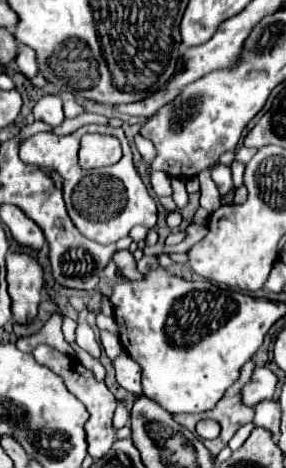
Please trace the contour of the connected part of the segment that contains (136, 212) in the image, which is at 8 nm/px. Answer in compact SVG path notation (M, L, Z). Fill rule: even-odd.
M87 124L67 136L35 134L21 144L19 156L25 164L49 168L63 178L63 200L67 204L67 212L69 212L73 224L79 228L79 232L93 242L115 244L117 240L125 238L133 226L141 224L145 228L153 228L157 222L157 202L153 200L153 196L149 196L145 184L141 182L141 178L131 162L129 140L125 138L121 128ZM89 132L117 134L117 138L121 140L121 146L123 146L121 160L107 168L95 168L95 170L81 168L79 158L77 158L79 140L83 134L89 134Z

